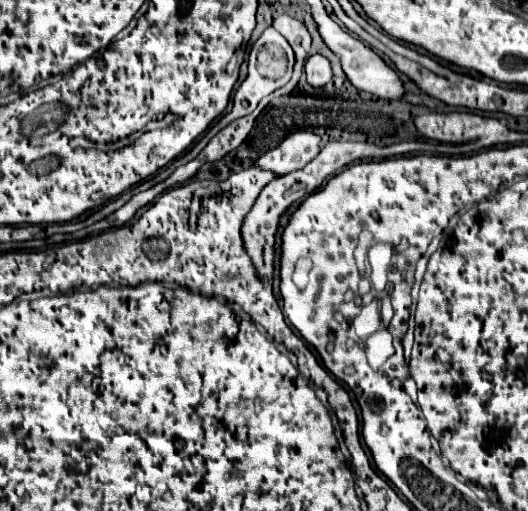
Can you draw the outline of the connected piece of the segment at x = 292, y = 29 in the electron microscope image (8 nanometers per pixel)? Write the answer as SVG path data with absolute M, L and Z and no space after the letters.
M277 16L273 20L273 28L285 36L285 40L291 44L293 52L295 52L295 72L293 72L293 86L297 86L301 72L303 72L303 64L309 56L309 48L311 48L311 36L305 28L305 24L301 24L299 20L291 18L291 16Z

